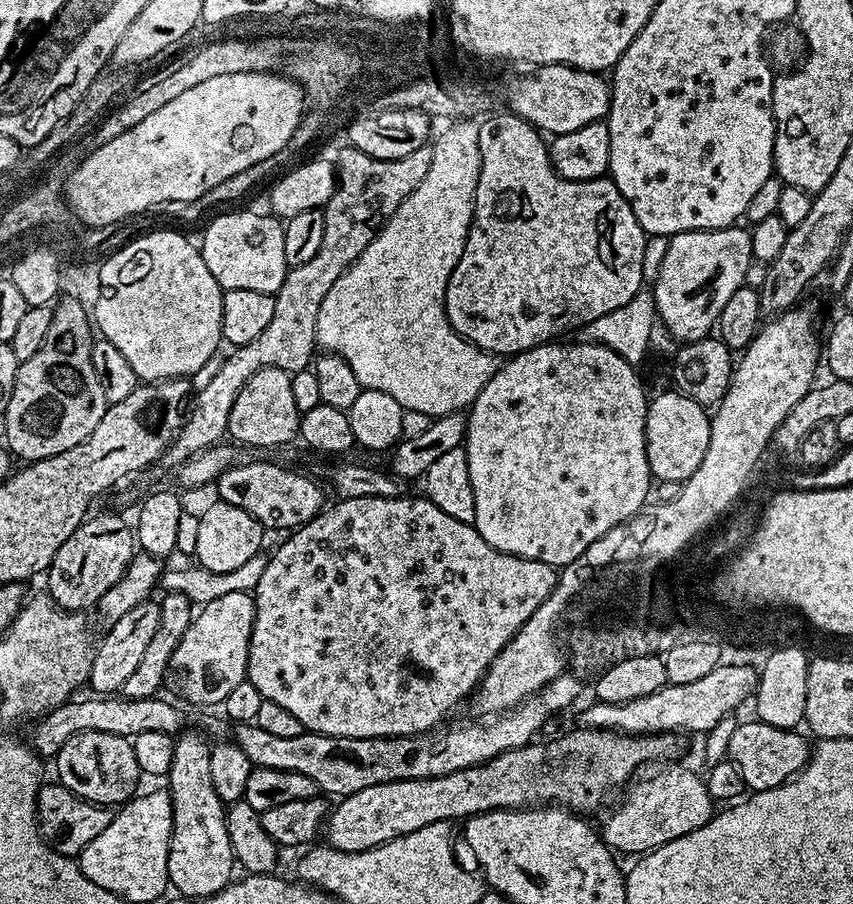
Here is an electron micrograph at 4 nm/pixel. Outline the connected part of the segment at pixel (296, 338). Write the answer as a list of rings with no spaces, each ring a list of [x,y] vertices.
[[[431,143],[422,145],[406,158],[394,161],[380,161],[351,146],[345,146],[334,156],[336,189],[322,209],[326,227],[318,254],[314,254],[314,258],[303,266],[288,269],[282,286],[274,293],[274,318],[270,318],[266,330],[262,330],[254,342],[233,347],[232,353],[221,362],[220,369],[205,382],[204,389],[195,393],[188,419],[184,421],[176,441],[160,456],[158,468],[175,473],[203,448],[221,443],[228,430],[230,410],[234,410],[234,398],[238,398],[242,386],[246,386],[246,382],[258,374],[258,370],[277,368],[291,374],[301,372],[313,363],[318,352],[316,327],[322,298],[326,298],[330,286],[342,278],[344,271],[357,260],[362,250],[370,246],[398,206],[402,206],[402,202],[406,202],[406,198],[418,190],[418,182],[422,182],[430,170],[431,157]]]

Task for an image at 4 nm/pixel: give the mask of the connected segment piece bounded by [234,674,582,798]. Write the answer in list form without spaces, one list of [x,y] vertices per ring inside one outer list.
[[[575,674],[555,676],[552,683],[547,684],[541,692],[535,692],[529,700],[523,700],[517,708],[493,715],[491,718],[485,719],[488,720],[485,724],[464,724],[458,728],[450,728],[446,732],[433,730],[419,736],[350,738],[349,736],[331,736],[306,730],[302,734],[298,734],[298,738],[277,738],[275,734],[269,734],[267,730],[262,730],[253,722],[235,725],[234,743],[242,746],[242,750],[246,752],[246,758],[250,758],[250,762],[255,767],[269,768],[270,770],[294,770],[294,774],[306,774],[306,778],[310,778],[310,782],[314,782],[321,793],[327,794],[329,797],[343,798],[350,794],[358,794],[358,790],[366,790],[366,786],[374,786],[382,782],[425,780],[435,776],[445,776],[463,768],[484,764],[503,752],[509,752],[515,748],[525,748],[527,744],[533,743],[539,737],[536,735],[543,730],[544,723],[551,716],[566,711],[579,698],[580,682],[582,682],[581,677]]]

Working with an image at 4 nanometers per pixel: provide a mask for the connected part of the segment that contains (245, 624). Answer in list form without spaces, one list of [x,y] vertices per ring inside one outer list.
[[[252,592],[222,594],[218,598],[214,598],[214,602],[203,605],[193,615],[192,625],[186,630],[186,634],[182,634],[182,642],[178,642],[170,665],[171,679],[176,679],[181,694],[190,703],[223,705],[226,694],[230,694],[230,690],[234,690],[234,686],[238,686],[238,682],[246,679],[255,617],[256,601]]]

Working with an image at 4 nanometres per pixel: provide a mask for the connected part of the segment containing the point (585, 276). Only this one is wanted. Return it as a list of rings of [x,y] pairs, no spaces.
[[[503,110],[497,116],[488,114],[479,121],[478,150],[482,165],[482,183],[476,187],[476,201],[472,211],[472,225],[468,231],[468,241],[462,250],[462,258],[458,258],[458,266],[448,279],[444,309],[452,329],[472,344],[477,344],[484,352],[499,354],[508,358],[517,352],[525,352],[539,344],[555,341],[563,332],[579,330],[594,318],[602,318],[602,314],[610,314],[610,310],[618,310],[618,306],[626,306],[634,294],[638,294],[645,287],[646,281],[642,274],[642,254],[646,233],[634,218],[634,210],[626,202],[626,198],[618,190],[618,186],[610,178],[599,180],[567,180],[559,176],[552,169],[552,157],[547,143],[542,141],[541,133],[537,132],[533,124],[528,124],[523,118],[511,110]]]

